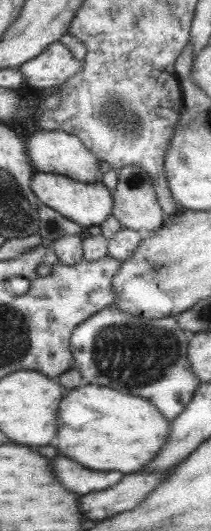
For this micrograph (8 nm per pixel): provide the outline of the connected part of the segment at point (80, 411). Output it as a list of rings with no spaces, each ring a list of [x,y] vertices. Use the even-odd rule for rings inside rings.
[[[82,384],[73,389],[67,400],[63,399],[63,412],[59,412],[63,432],[59,432],[57,446],[61,452],[87,464],[87,468],[107,472],[137,473],[155,462],[175,431],[173,420],[154,401],[127,392],[127,388],[102,384]]]

